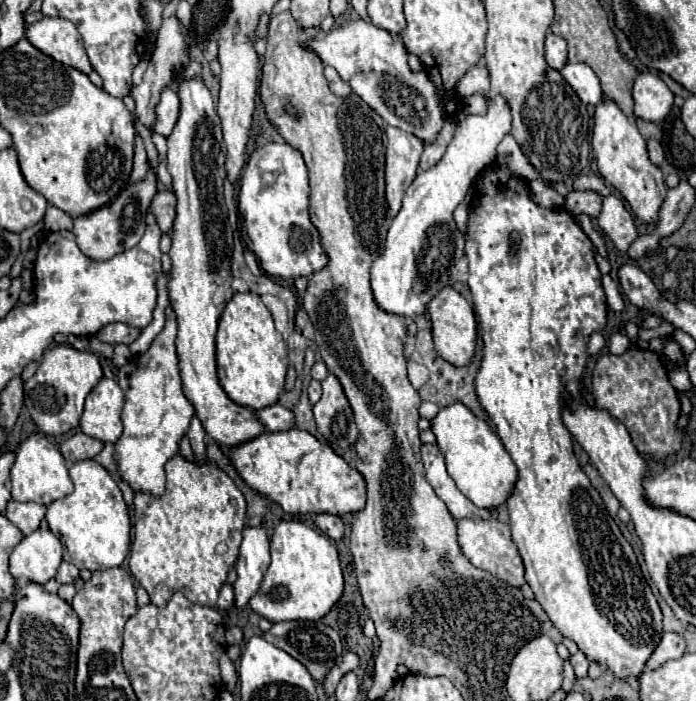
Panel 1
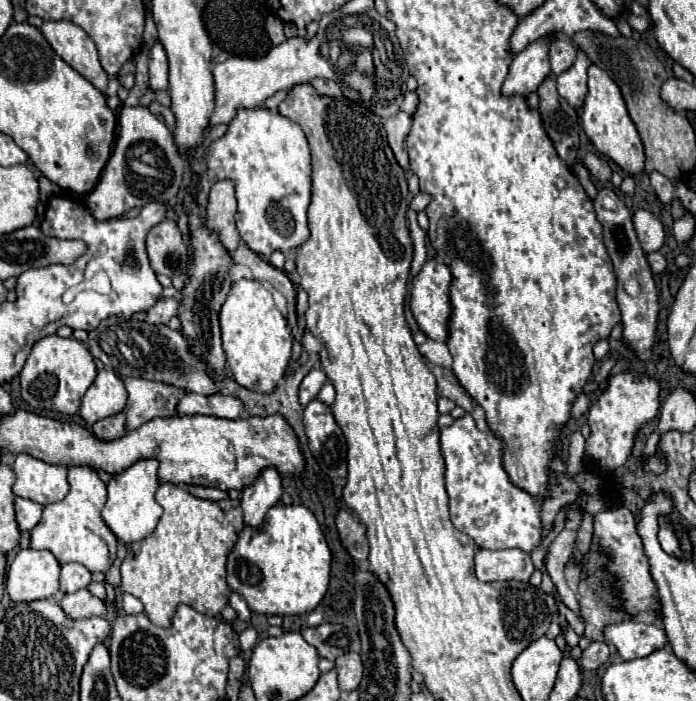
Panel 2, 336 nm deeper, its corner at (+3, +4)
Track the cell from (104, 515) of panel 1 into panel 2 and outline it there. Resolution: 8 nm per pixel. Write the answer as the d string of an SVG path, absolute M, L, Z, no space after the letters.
M69 467L69 493L63 501L51 503L43 509L41 521L31 531L31 549L47 549L51 551L61 565L65 563L81 563L91 573L105 573L113 561L117 551L117 537L109 531L109 527L101 519L101 509L107 499L105 483L91 467Z

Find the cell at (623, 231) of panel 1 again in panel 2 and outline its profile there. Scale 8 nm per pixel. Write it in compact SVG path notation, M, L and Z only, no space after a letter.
M645 209L635 211L633 225L635 225L639 243L645 253L653 253L653 251L661 249L661 245L665 243L665 233L663 233L663 225L659 223L659 219L653 213L649 213Z

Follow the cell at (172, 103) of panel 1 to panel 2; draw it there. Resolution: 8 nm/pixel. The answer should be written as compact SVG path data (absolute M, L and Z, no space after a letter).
M159 41L151 47L149 53L149 85L153 91L163 91L169 85L169 63L167 63L167 53Z

